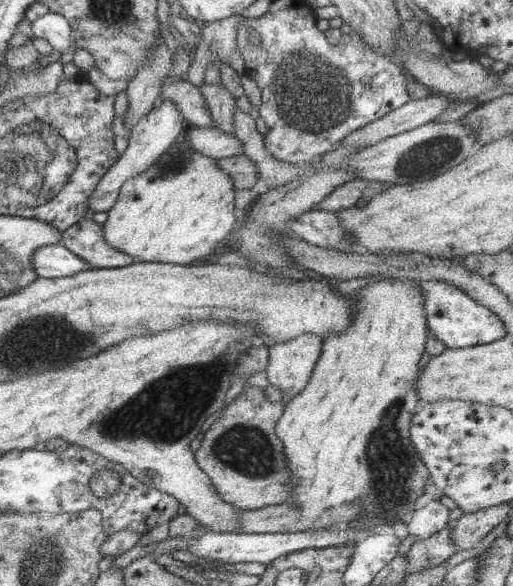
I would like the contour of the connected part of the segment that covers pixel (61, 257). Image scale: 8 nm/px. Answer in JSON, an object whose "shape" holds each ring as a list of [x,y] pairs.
{"shape":[[[61,244],[44,245],[36,249],[32,255],[32,268],[36,276],[54,280],[60,277],[72,277],[76,273],[92,269],[90,265]]]}

